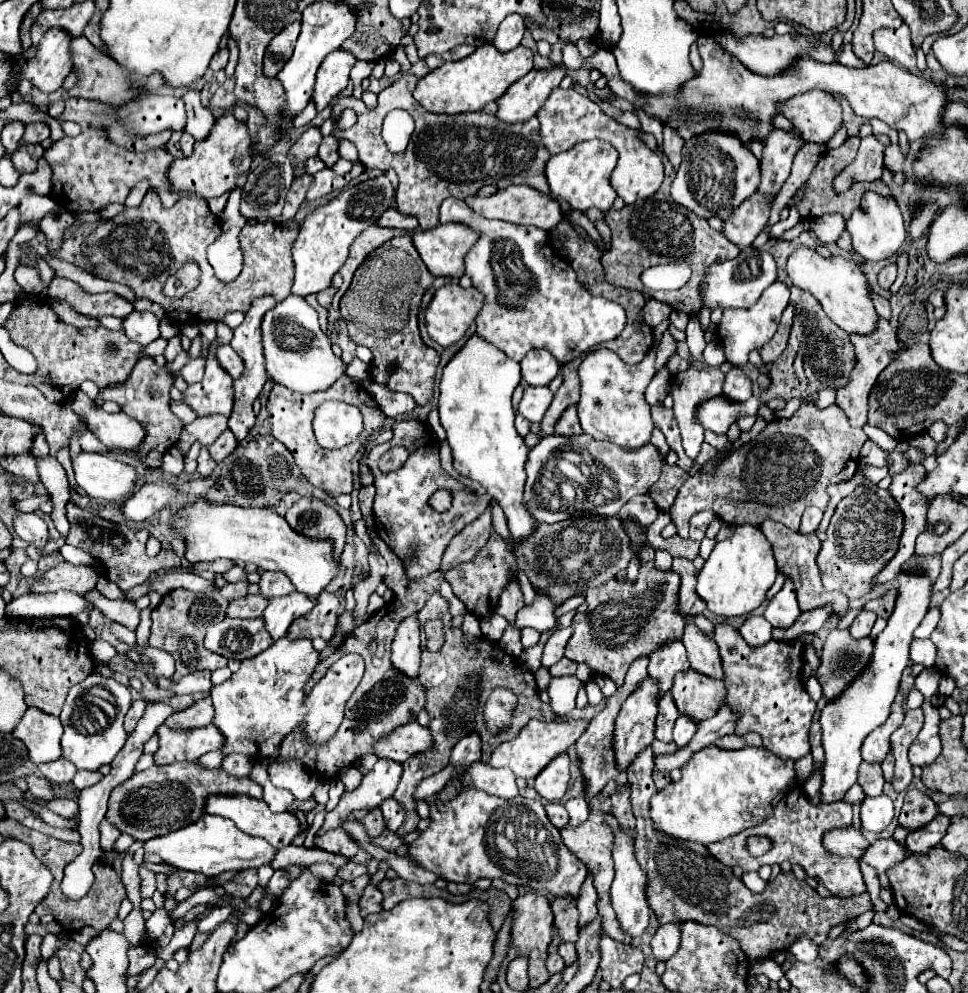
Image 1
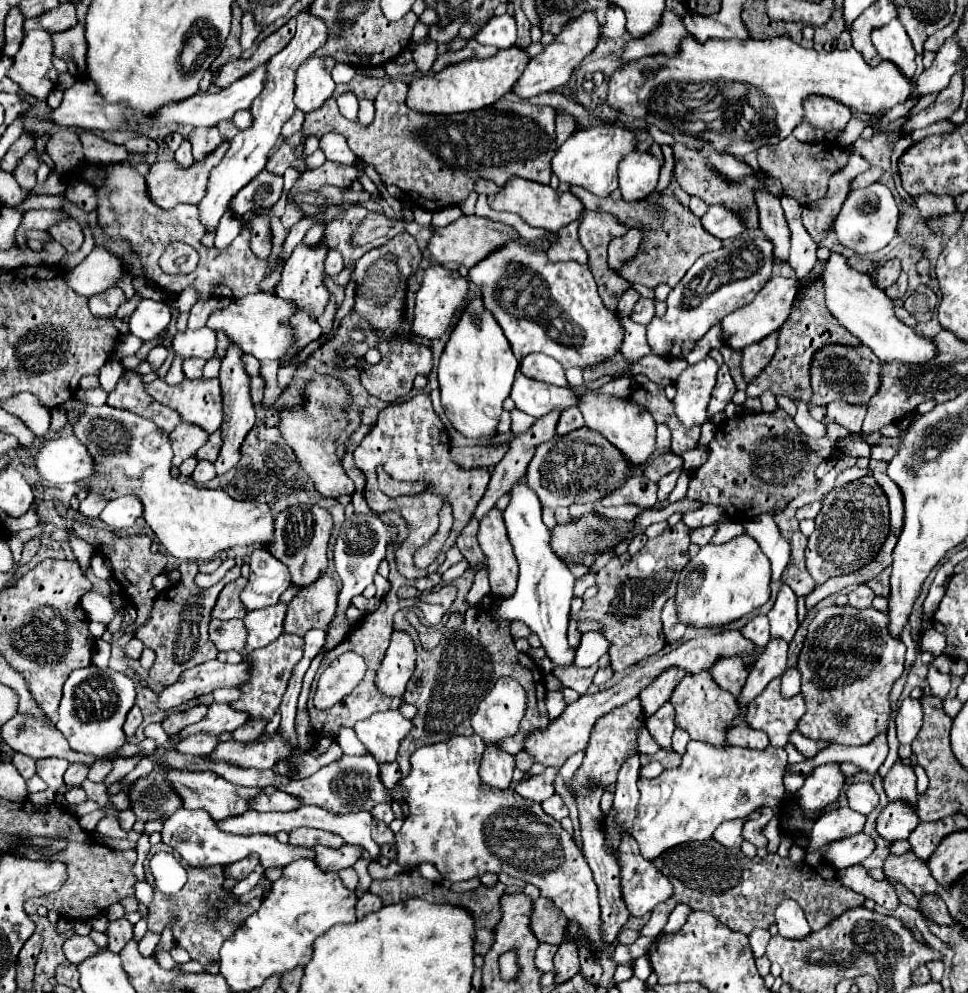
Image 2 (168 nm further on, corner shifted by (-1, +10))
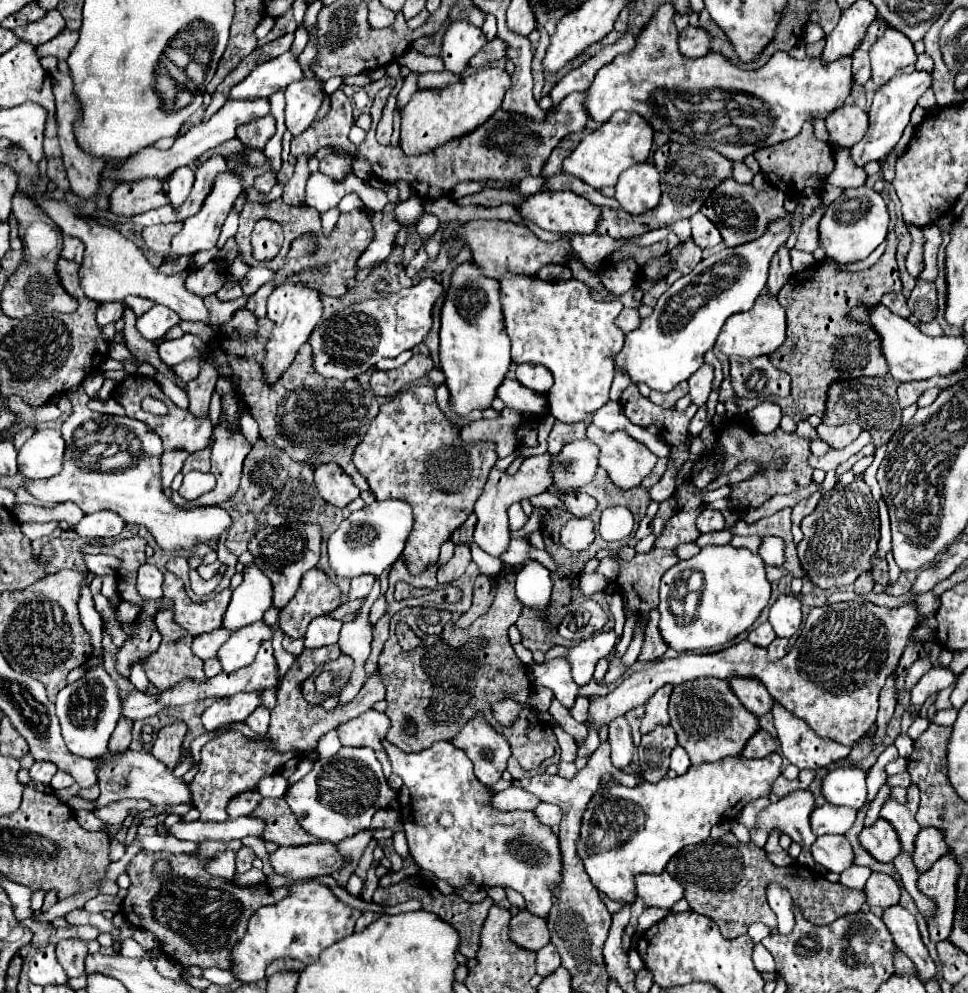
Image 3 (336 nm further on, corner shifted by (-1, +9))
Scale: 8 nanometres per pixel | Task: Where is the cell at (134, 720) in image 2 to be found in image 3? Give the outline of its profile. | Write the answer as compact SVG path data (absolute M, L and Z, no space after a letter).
M121 718L109 740L109 752L125 752L131 744L131 730L133 730L133 722L129 722L127 718Z

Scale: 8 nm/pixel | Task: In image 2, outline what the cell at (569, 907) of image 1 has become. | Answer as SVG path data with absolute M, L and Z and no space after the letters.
M539 897L535 899L535 909L531 915L531 929L539 941L561 945L565 941L565 931L569 925L569 919L553 907L551 899Z

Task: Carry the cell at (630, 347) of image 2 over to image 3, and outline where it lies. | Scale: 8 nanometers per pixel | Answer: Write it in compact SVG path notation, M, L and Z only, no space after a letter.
M615 374L615 380L613 380L613 386L611 386L611 400L619 400L619 396L621 396L621 392L625 390L629 386L629 378L627 376L623 376L623 374Z

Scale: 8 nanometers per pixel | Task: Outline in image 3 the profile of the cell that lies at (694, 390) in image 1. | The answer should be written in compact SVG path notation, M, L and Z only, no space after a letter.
M703 364L691 378L689 378L689 396L691 402L697 406L703 406L711 392L711 380L713 380L713 368L709 364Z

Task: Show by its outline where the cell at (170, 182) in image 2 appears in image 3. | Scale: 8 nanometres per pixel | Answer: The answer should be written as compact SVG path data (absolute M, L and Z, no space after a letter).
M145 178L133 184L119 184L109 194L109 210L117 216L135 216L147 210L169 204L169 198L161 194L163 184L157 178Z

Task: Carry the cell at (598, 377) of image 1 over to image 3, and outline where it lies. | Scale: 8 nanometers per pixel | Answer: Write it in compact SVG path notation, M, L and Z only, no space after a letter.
M589 426L587 438L599 446L599 466L607 470L607 476L611 478L611 482L621 490L631 490L631 488L639 486L643 482L643 478L647 474L651 474L651 470L655 468L657 456L651 450L647 450L643 444L629 438L625 432L607 434L607 432L599 430L597 426Z

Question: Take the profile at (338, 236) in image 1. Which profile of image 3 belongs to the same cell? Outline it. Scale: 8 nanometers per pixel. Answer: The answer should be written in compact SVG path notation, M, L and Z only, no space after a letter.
M285 280L279 288L275 288L271 292L269 302L267 302L267 318L273 320L275 326L265 344L265 360L261 362L263 380L267 384L275 384L283 376L283 372L289 368L289 364L293 362L301 344L305 344L309 340L309 334L319 324L321 312L323 312L323 304L319 300L317 290L311 290L301 284L293 284L291 280Z

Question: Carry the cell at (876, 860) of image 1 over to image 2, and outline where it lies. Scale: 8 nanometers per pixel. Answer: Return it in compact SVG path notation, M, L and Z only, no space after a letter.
M857 833L831 843L827 851L827 861L831 861L839 869L845 869L855 863L861 863L873 851L875 851L875 841L867 833Z

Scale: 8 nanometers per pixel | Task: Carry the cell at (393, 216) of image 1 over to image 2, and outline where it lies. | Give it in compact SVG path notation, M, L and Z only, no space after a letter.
M371 211L363 219L363 223L357 227L357 231L353 235L353 243L359 243L359 245L371 243L373 239L387 235L389 227L393 227L393 219L391 217L387 217L385 213L373 213Z

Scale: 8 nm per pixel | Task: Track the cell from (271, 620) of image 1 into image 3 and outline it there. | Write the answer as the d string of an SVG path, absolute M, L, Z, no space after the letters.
M261 620L233 632L231 638L217 650L217 660L221 662L221 668L225 672L235 672L239 668L245 668L255 658L261 642L269 640L271 636L273 630Z

